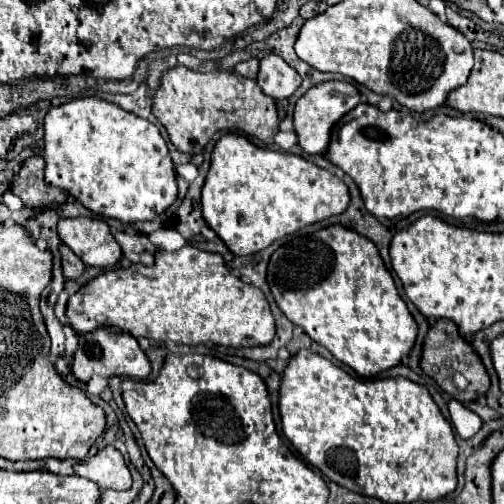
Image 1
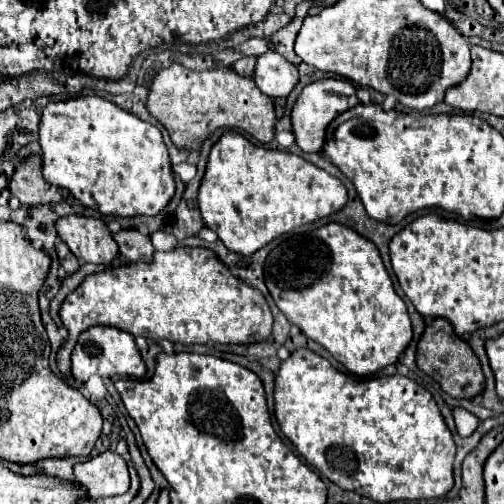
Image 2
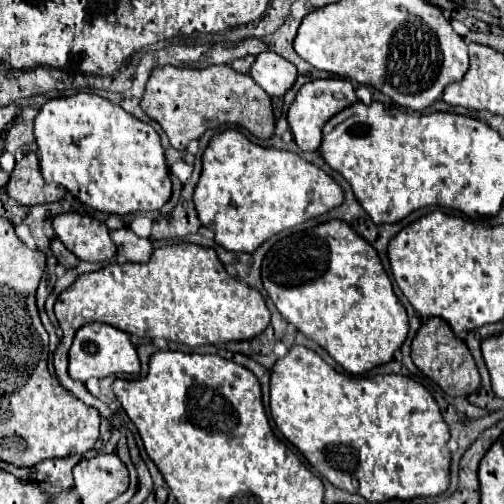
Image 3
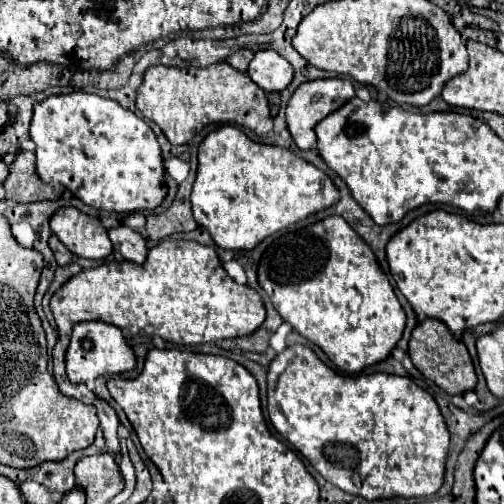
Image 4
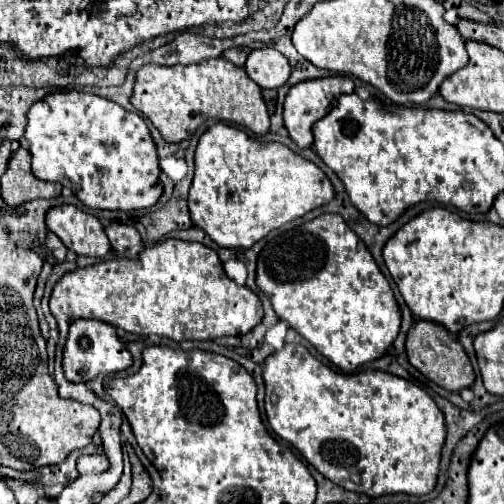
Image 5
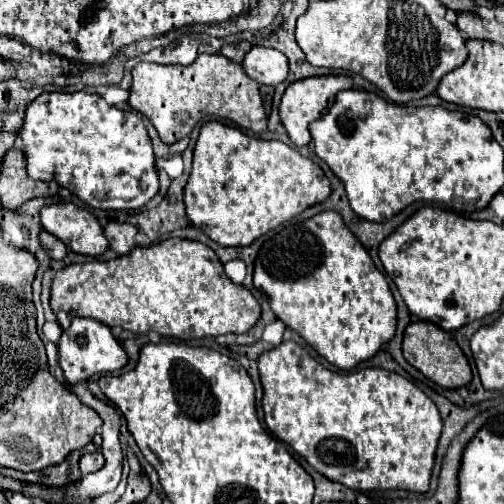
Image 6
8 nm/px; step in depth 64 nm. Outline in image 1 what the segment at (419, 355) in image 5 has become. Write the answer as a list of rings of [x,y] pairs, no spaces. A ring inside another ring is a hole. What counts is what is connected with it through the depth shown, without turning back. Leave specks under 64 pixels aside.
[[[438,320],[438,322],[432,324],[432,328],[428,330],[426,340],[424,340],[424,350],[422,350],[420,368],[422,368],[430,378],[434,378],[442,390],[446,390],[450,396],[454,396],[454,398],[460,400],[460,402],[474,402],[474,400],[478,400],[482,394],[486,394],[488,388],[490,388],[490,376],[488,376],[488,372],[486,372],[480,356],[478,356],[476,350],[458,334],[458,328],[456,328],[456,324],[454,324],[452,320],[444,320],[444,332],[442,332],[442,320]],[[456,370],[458,370],[460,374],[464,374],[464,376],[468,378],[468,382],[470,382],[470,386],[466,388],[466,392],[458,392],[456,386],[454,386],[454,382],[452,382],[452,374],[454,374]]]

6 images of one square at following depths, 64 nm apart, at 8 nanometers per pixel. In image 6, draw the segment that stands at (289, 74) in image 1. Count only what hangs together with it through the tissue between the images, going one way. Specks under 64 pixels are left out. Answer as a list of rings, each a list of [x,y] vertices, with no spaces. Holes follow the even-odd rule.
[[[252,46],[242,66],[252,80],[266,86],[276,86],[288,76],[288,60],[274,48]]]

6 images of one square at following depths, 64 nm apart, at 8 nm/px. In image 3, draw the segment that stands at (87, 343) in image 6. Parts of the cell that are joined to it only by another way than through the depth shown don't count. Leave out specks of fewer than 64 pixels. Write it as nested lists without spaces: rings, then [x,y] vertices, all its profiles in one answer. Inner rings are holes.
[[[88,324],[76,332],[74,344],[70,348],[70,366],[68,372],[72,380],[86,382],[88,378],[104,378],[110,374],[138,374],[140,360],[136,354],[130,336],[122,330],[116,330],[108,324]]]

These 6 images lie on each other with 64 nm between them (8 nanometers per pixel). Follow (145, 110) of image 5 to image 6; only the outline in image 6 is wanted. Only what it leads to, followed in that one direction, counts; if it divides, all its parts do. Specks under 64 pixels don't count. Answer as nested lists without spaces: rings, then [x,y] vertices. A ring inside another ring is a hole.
[[[200,54],[190,66],[138,62],[132,70],[132,78],[134,82],[128,104],[154,124],[162,142],[166,144],[182,140],[200,120],[208,116],[232,120],[240,128],[252,130],[254,134],[266,130],[268,118],[262,106],[258,84],[246,76],[242,64],[236,64],[222,54]]]

